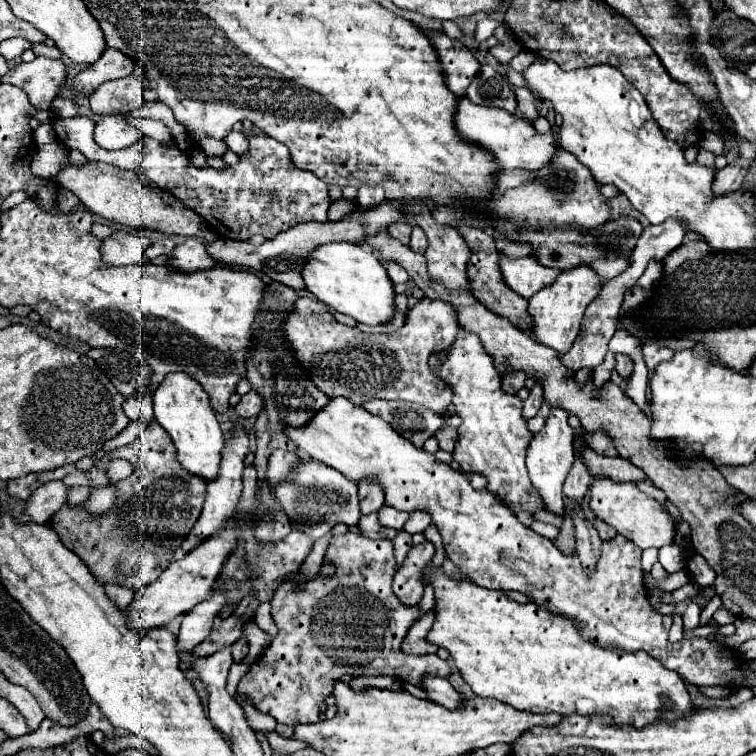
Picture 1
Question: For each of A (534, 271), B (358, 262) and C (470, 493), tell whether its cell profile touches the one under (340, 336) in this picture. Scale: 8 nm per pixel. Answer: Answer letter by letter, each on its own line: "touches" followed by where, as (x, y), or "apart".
A: apart
B: touches (320, 301)
C: touches (346, 399)

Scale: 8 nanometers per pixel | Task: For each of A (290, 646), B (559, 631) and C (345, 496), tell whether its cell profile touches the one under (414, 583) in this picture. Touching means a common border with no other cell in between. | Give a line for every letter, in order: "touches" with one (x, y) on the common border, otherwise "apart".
A: touches (395, 593)
B: touches (422, 573)
C: apart

